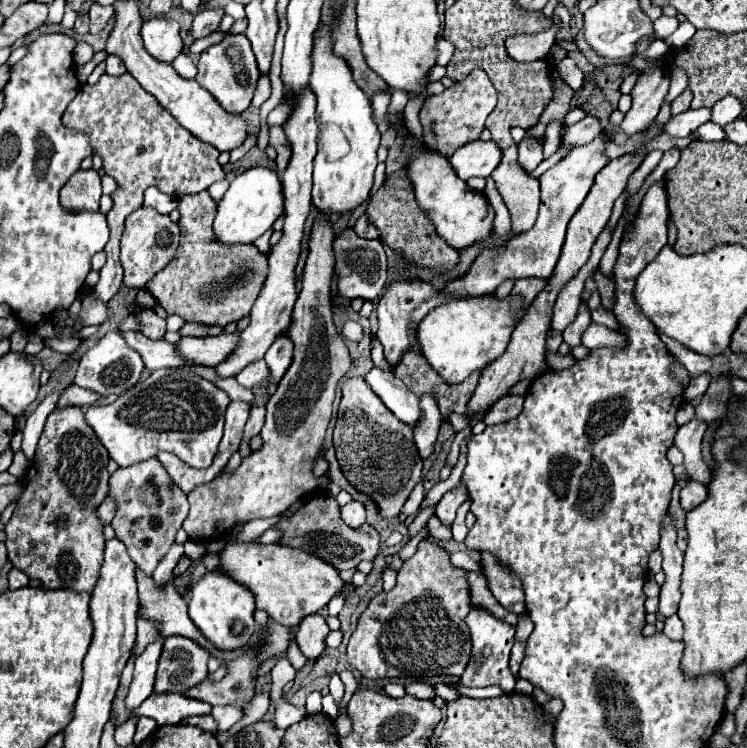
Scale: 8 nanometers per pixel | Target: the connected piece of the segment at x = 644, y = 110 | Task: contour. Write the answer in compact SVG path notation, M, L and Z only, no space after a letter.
M657 69L651 75L641 73L639 81L635 83L631 91L633 105L625 113L625 119L621 123L621 129L627 137L633 137L635 133L645 131L655 121L663 105L663 97L667 95L667 89L671 83L667 75L669 73L665 69Z

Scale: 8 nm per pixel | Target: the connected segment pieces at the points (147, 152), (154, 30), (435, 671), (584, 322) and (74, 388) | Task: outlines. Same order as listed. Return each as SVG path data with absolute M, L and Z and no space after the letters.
M129 73L121 77L103 75L95 85L83 85L73 103L63 115L63 125L89 135L93 153L103 159L103 169L119 183L119 191L113 195L113 209L107 213L111 239L105 245L107 263L99 271L99 281L93 287L93 295L105 305L115 297L123 283L123 267L119 263L119 239L123 233L125 217L143 205L143 191L155 185L159 191L183 197L199 193L211 183L225 177L219 167L219 151L209 143L201 143L177 119L162 107L157 99L146 92Z
M155 17L143 23L141 29L145 51L159 59L161 63L173 63L183 51L183 41L179 37L179 23L167 17Z
M423 539L415 551L413 557L409 557L407 561L403 561L401 565L401 571L397 575L397 585L391 589L391 591L381 591L377 593L369 605L365 607L365 611L361 613L359 621L357 621L357 627L349 639L349 645L347 645L347 659L349 659L349 665L353 669L357 669L363 677L367 679L393 679L393 677L405 677L405 679L427 679L427 677L433 677L433 675L461 675L465 671L465 665L469 661L469 653L471 653L471 639L469 639L469 631L467 631L467 625L465 625L465 617L469 615L471 611L471 605L469 605L469 587L467 587L467 581L465 581L465 573L457 567L453 567L449 563L449 553L441 547L437 547L435 543L431 543L429 539Z
M582 302L577 317L562 332L563 341L570 347L581 345L581 336L591 323L591 312L587 307L587 302Z
M69 383L59 397L59 405L91 405L97 401L101 395L95 395L93 391L87 391L75 383Z

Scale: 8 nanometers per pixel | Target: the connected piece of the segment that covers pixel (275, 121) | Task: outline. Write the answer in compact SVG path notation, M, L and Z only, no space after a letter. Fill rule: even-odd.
M281 103L281 105L277 105L277 107L269 113L269 117L267 117L267 125L283 125L289 113L291 113L291 103Z

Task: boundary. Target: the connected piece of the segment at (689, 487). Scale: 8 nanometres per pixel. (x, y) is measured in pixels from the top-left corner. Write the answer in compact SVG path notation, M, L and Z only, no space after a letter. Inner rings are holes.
M689 481L683 489L681 489L681 507L691 511L693 507L697 507L699 503L703 503L707 499L707 487L703 483L697 481Z

